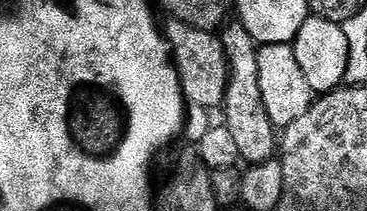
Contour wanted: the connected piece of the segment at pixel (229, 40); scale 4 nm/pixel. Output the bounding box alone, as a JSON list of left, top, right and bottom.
[218,21,278,164]

